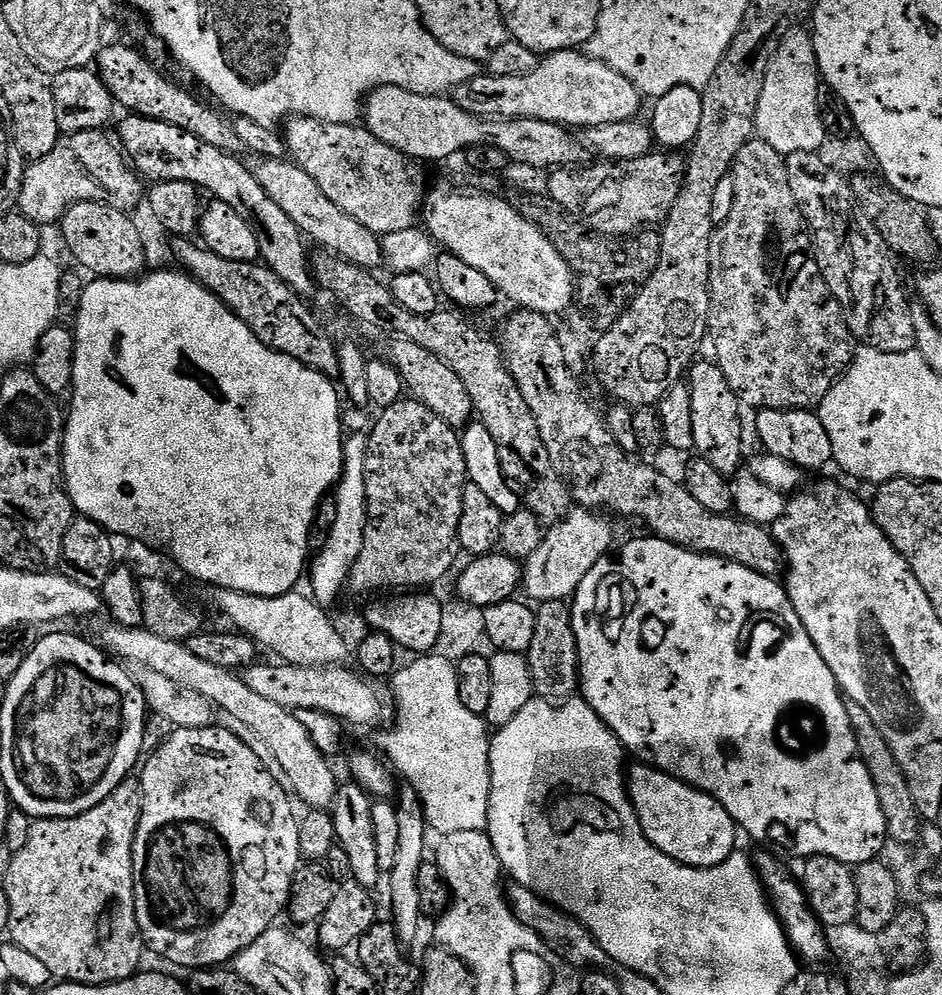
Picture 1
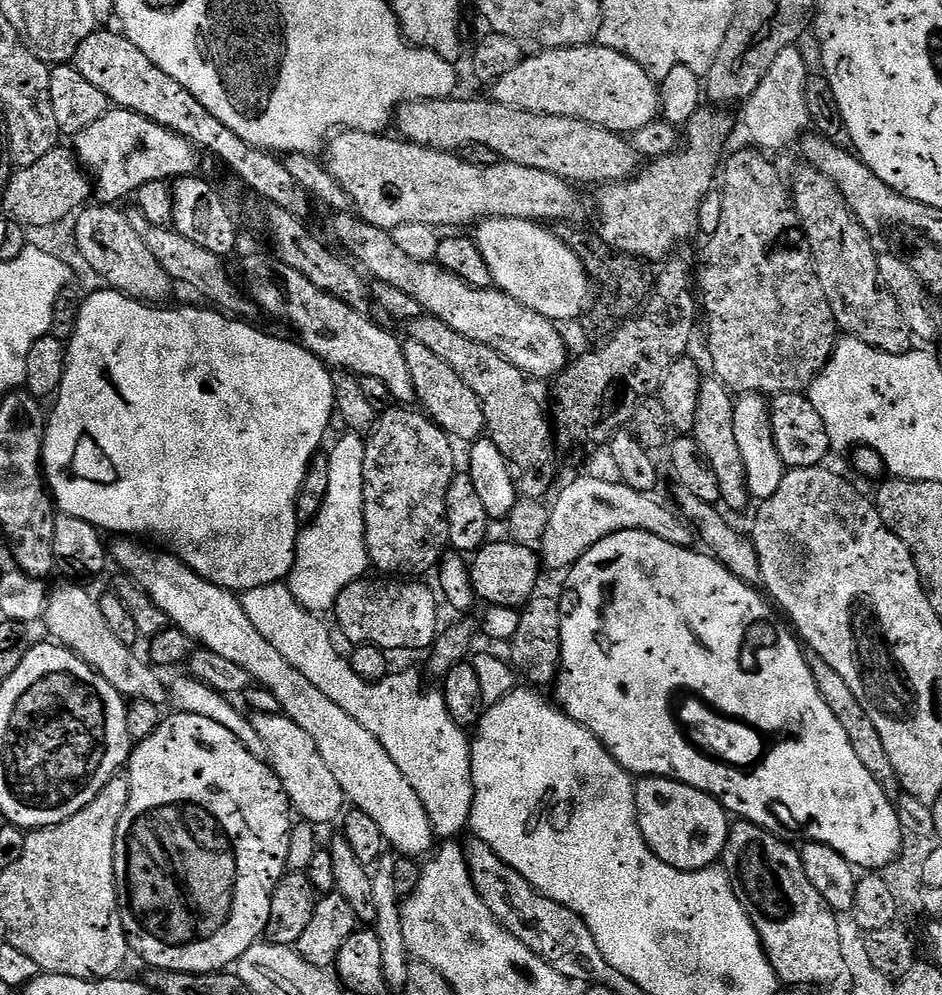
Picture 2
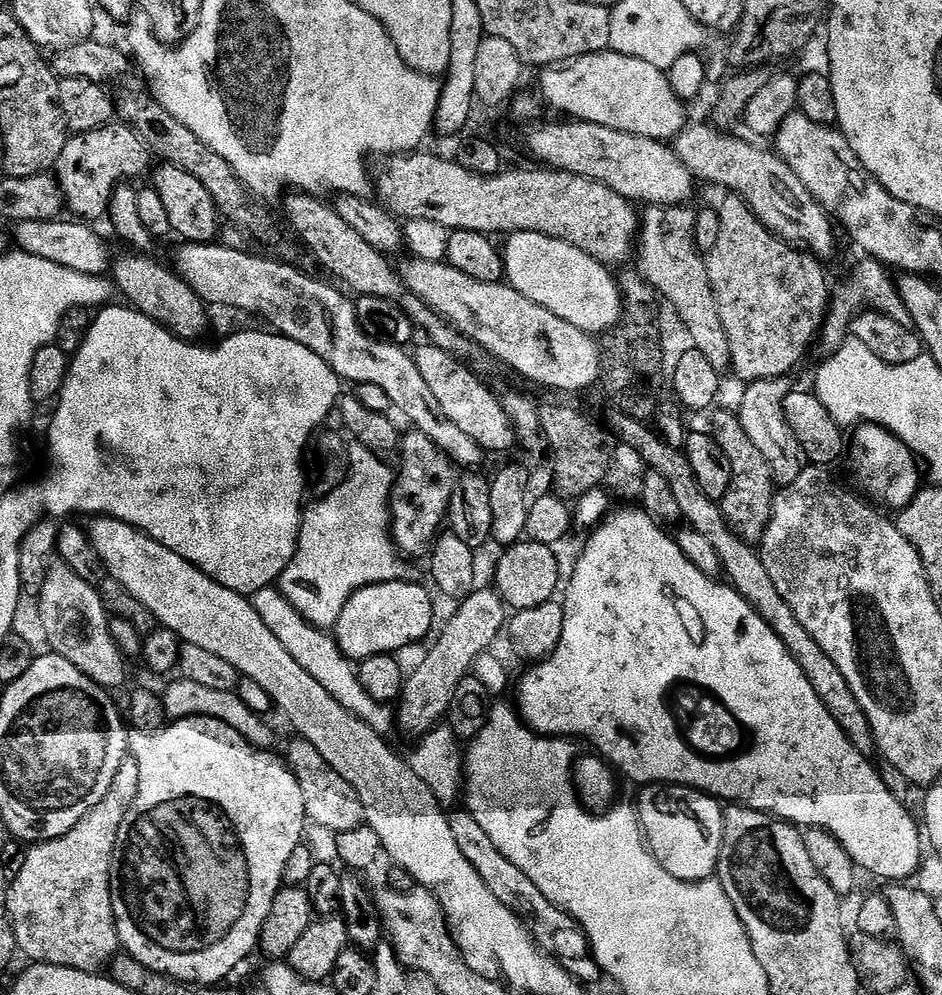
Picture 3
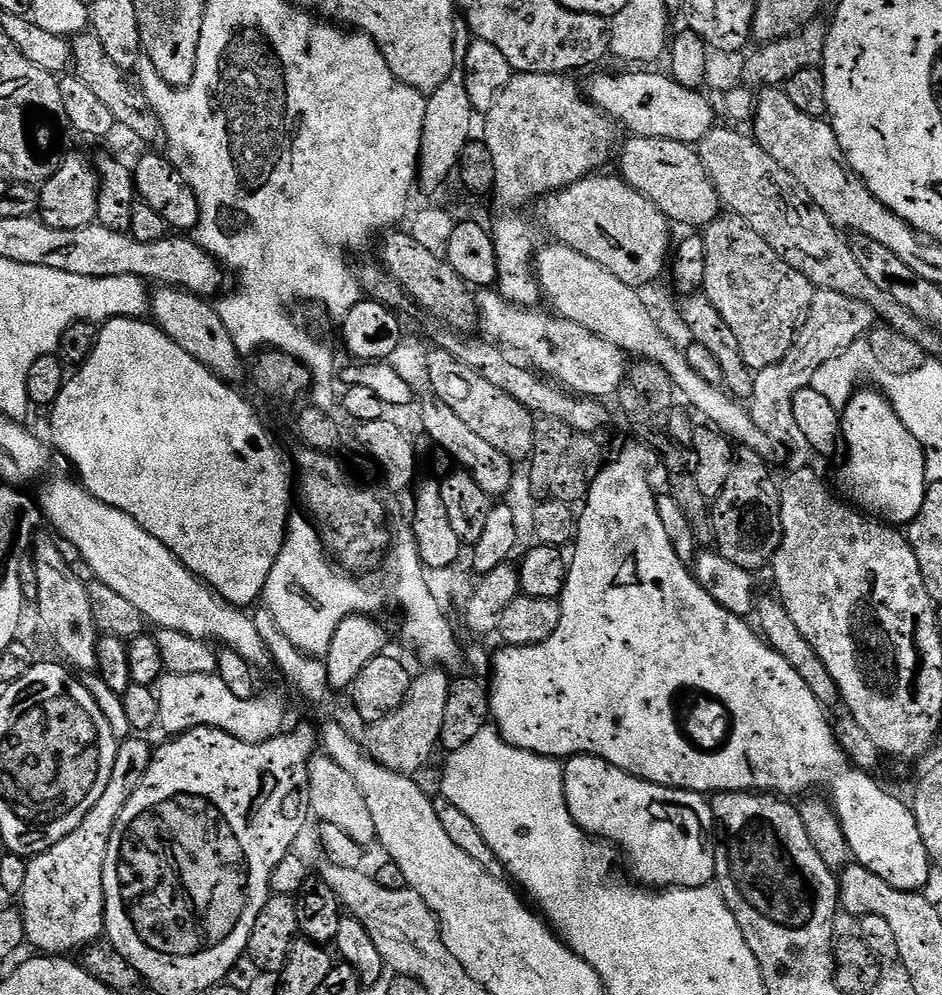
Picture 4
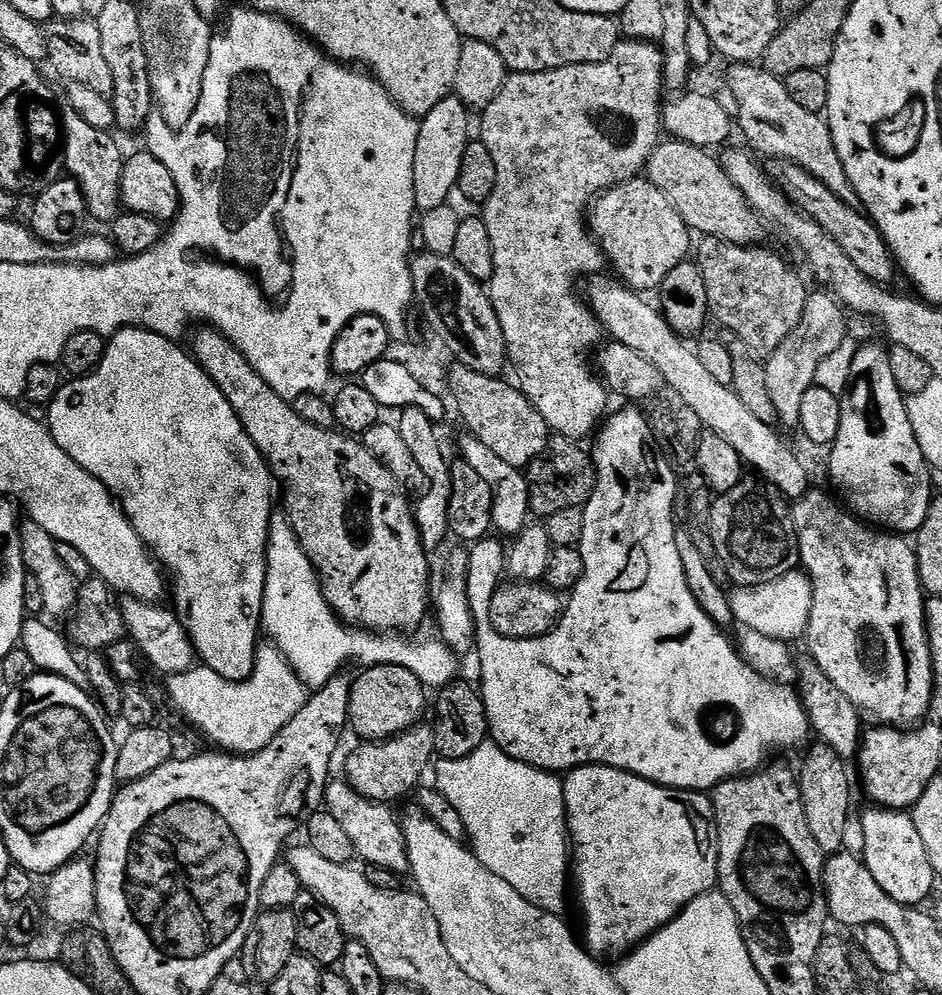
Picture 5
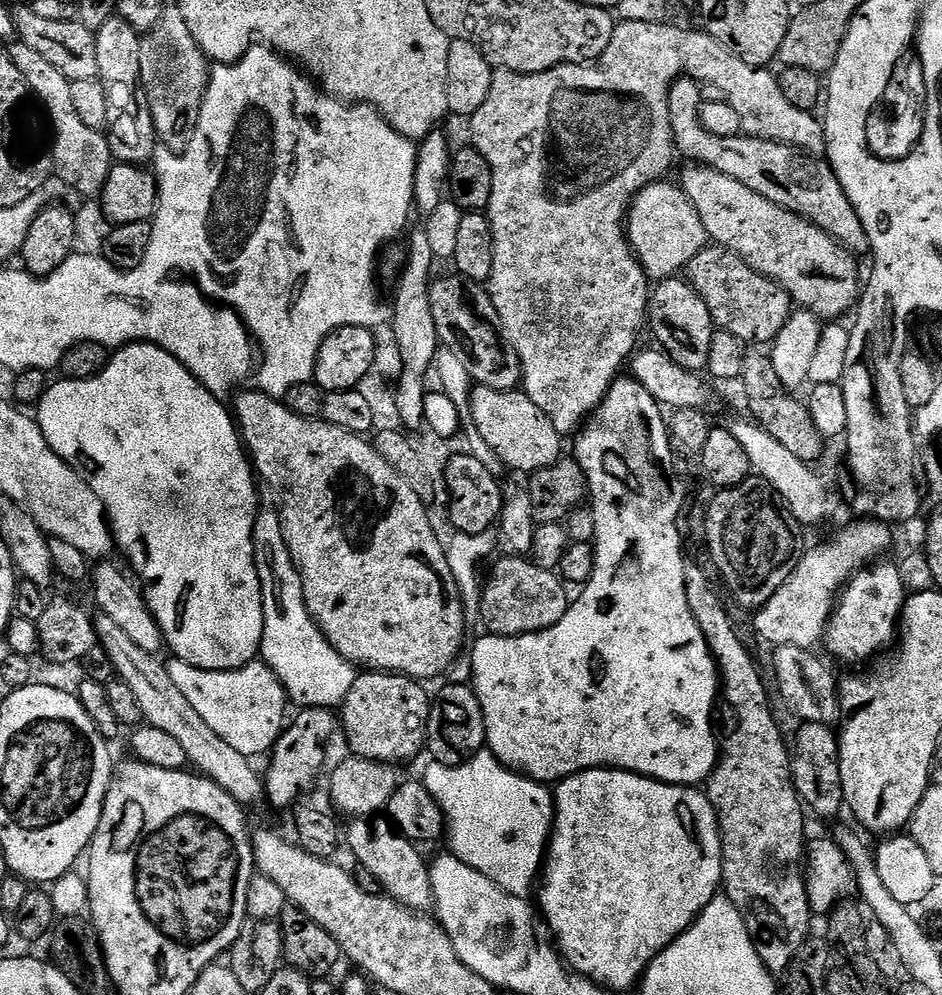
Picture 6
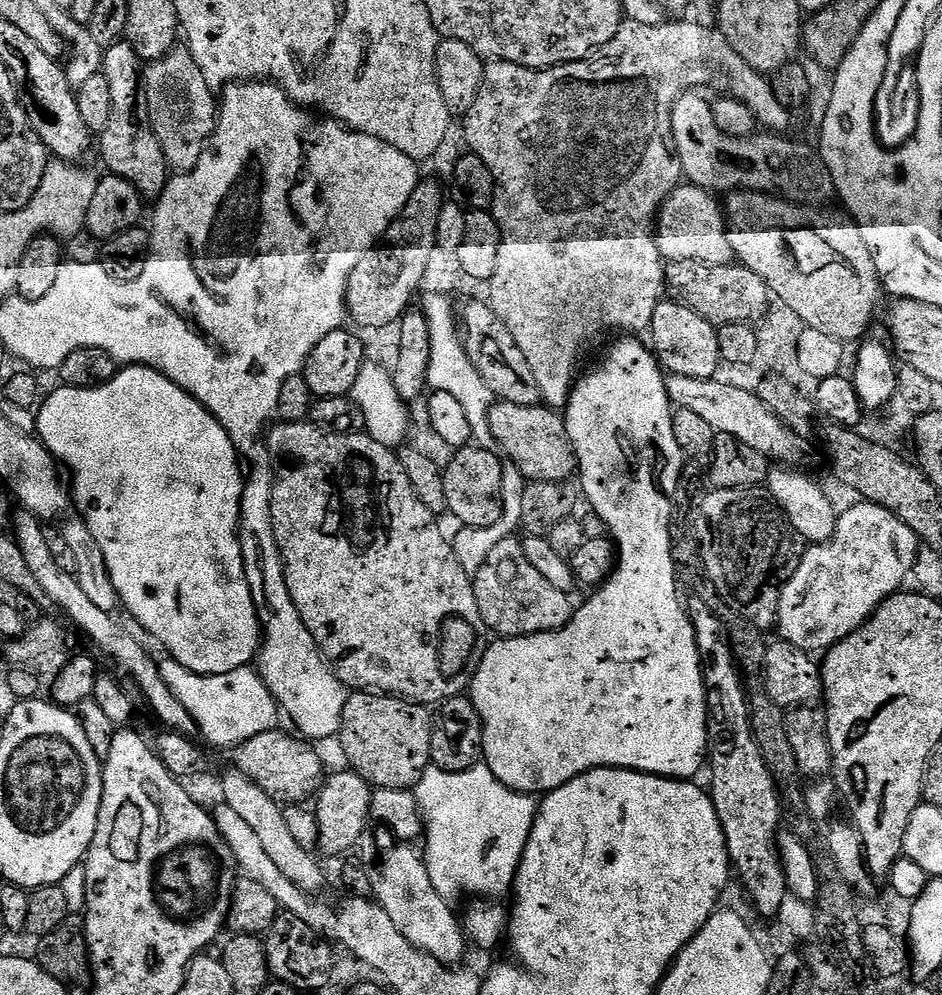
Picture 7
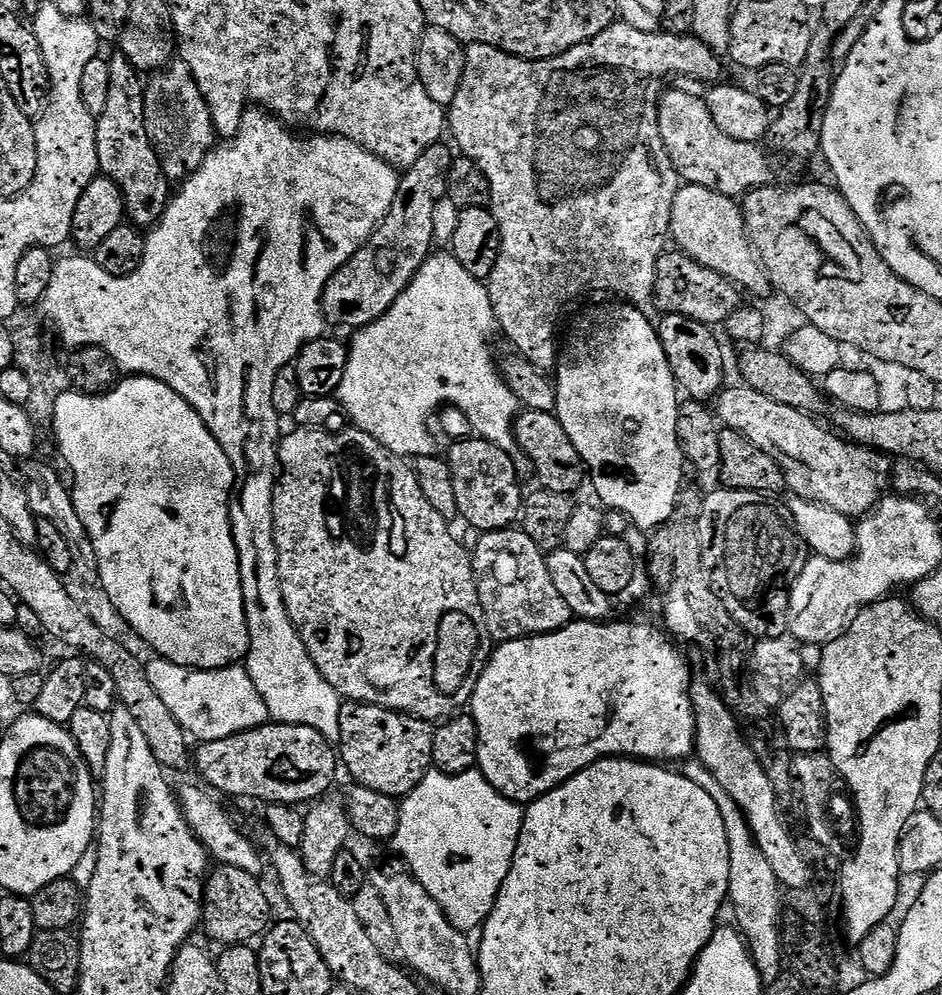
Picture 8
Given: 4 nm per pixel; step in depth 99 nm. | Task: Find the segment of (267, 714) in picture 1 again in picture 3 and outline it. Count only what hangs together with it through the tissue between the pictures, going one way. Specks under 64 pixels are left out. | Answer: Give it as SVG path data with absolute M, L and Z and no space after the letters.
M299 738L293 739L293 741L288 748L286 763L302 786L302 798L306 798L307 819L311 823L313 820L318 827L325 828L329 834L361 827L365 823L364 807L358 794L350 786L350 782L343 780L328 765L326 758L322 758L322 754L318 754L318 750L314 750L314 746L310 746L310 742Z

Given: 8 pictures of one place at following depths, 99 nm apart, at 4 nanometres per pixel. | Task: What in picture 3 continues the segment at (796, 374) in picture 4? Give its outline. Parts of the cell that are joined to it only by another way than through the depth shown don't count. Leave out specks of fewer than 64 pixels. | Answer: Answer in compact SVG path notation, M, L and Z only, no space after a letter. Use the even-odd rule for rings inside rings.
M871 258L861 259L861 264L852 272L852 277L845 284L840 284L831 289L828 314L824 318L824 327L820 330L818 344L825 348L825 353L831 354L843 346L852 327L852 319L862 312L877 312L887 320L898 322L898 326L909 326L906 304L898 294L893 277L885 265ZM780 376L777 380L751 381L745 387L748 389L745 390L744 397L740 400L740 408L738 407L742 430L746 430L746 435L750 438L750 442L754 442L754 446L758 448L758 454L762 454L762 458L766 458L766 466L772 471L772 479L780 486L794 482L794 478L798 478L798 474L802 470L800 443L794 438L794 434L784 417L784 399L786 398L786 394L793 391L794 388L794 384L791 384L790 381L791 379L788 376Z

